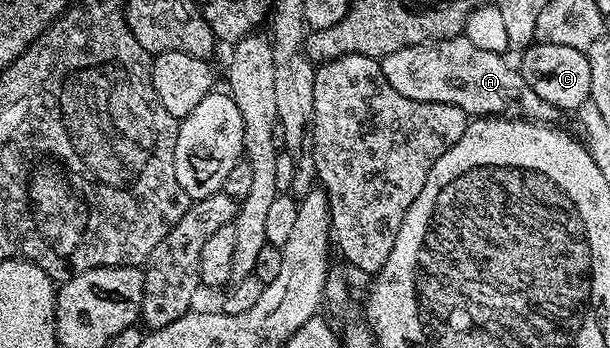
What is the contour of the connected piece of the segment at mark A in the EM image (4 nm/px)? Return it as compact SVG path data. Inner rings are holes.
M466 36L448 37L444 41L425 41L422 45L411 45L400 49L397 53L386 55L380 61L380 70L386 75L388 82L393 85L400 95L406 95L415 101L437 101L450 103L454 107L462 107L473 118L488 119L493 115L519 115L533 123L548 123L552 116L557 116L558 110L546 103L546 99L538 99L526 83L524 74L515 64L512 65L504 58L503 52L495 49L474 47Z

